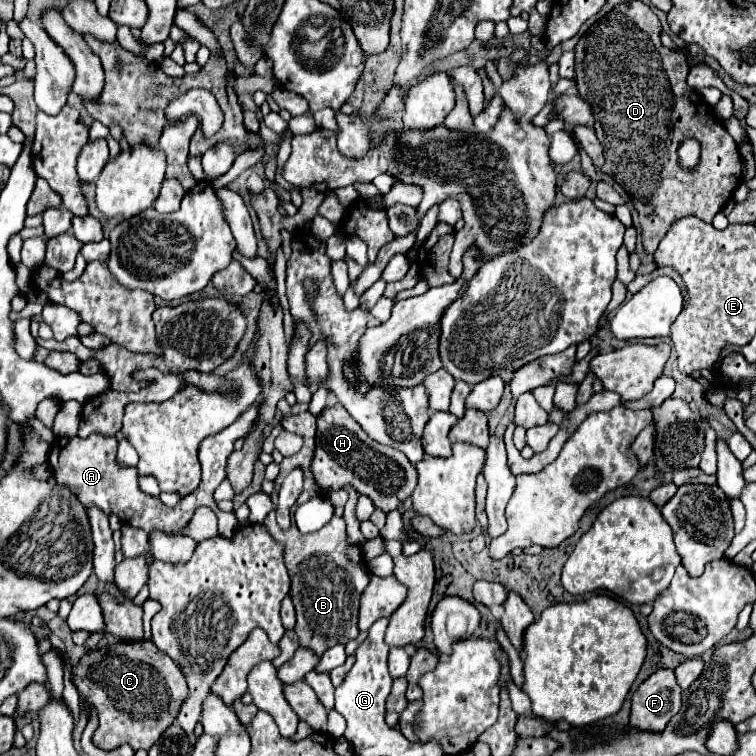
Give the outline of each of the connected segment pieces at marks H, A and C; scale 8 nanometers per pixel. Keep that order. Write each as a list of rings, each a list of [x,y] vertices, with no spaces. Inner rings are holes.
[[[340,404],[324,408],[318,416],[312,474],[316,482],[328,492],[342,488],[344,484],[352,484],[360,494],[372,498],[376,508],[382,508],[384,512],[398,508],[414,492],[418,482],[418,472],[412,462],[402,452],[372,440]]]
[[[256,406],[246,410],[234,424],[230,424],[230,428],[224,428],[222,432],[202,440],[200,450],[198,450],[198,458],[200,458],[200,464],[202,464],[202,482],[194,492],[184,496],[178,502],[178,506],[174,506],[174,508],[164,506],[158,496],[150,496],[150,494],[140,490],[138,468],[120,468],[116,464],[116,448],[118,448],[116,438],[108,438],[108,436],[100,436],[100,434],[92,434],[88,438],[78,438],[78,436],[56,438],[52,442],[52,448],[50,448],[48,464],[52,466],[54,478],[58,480],[58,484],[68,486],[70,492],[84,506],[98,506],[106,514],[114,512],[124,524],[128,524],[132,528],[142,528],[146,534],[152,534],[154,530],[160,530],[160,532],[166,532],[166,534],[180,534],[188,526],[190,518],[194,516],[194,512],[200,506],[210,506],[218,514],[220,534],[229,537],[238,528],[238,522],[235,514],[222,512],[218,508],[218,504],[214,500],[214,490],[226,478],[226,464],[228,464],[228,456],[232,454],[234,440],[244,438],[248,428],[252,428],[254,422],[256,422]]]
[[[150,640],[118,642],[84,654],[72,670],[72,682],[80,692],[84,712],[88,714],[90,708],[98,712],[100,724],[92,740],[102,750],[112,750],[122,744],[130,744],[134,750],[152,748],[176,720],[180,704],[188,694],[182,670]],[[160,688],[164,688],[164,692],[160,692]]]

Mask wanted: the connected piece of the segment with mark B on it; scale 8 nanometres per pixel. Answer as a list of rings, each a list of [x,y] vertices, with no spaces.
[[[274,512],[264,520],[270,536],[284,548],[284,564],[292,578],[290,596],[296,608],[296,634],[302,648],[312,650],[322,656],[328,648],[336,644],[348,644],[348,640],[358,636],[358,600],[370,580],[364,568],[360,546],[348,544],[346,522],[334,518],[318,532],[302,534],[296,526],[290,530],[280,530]]]

